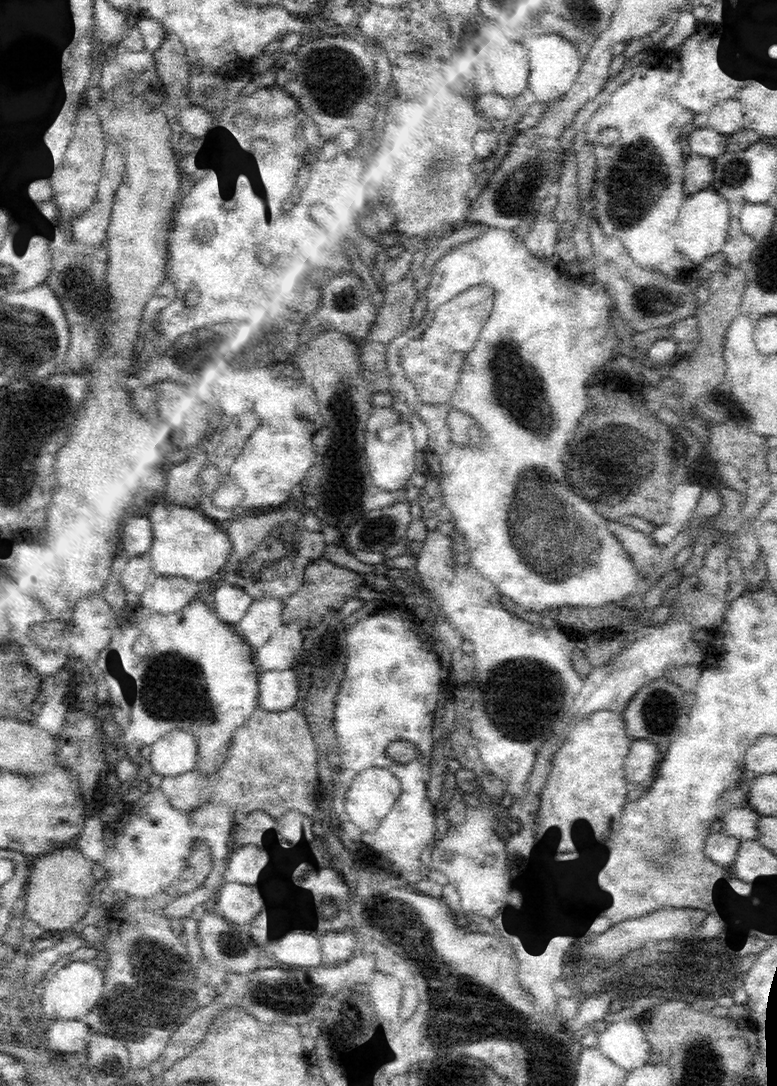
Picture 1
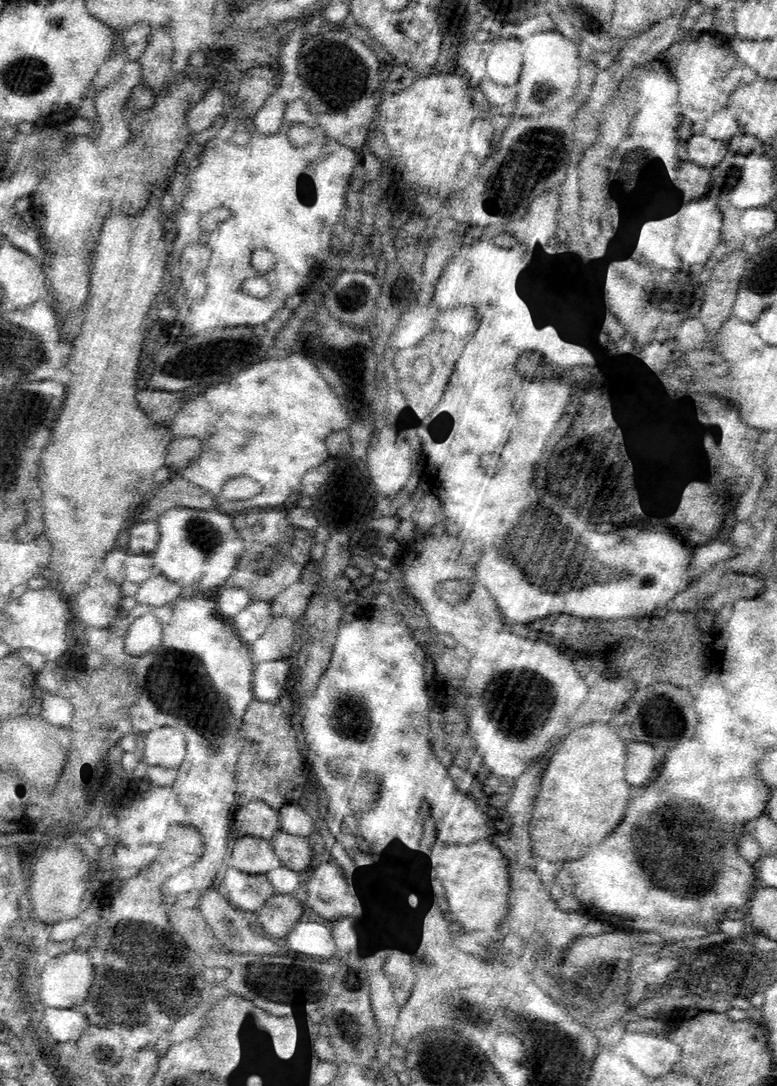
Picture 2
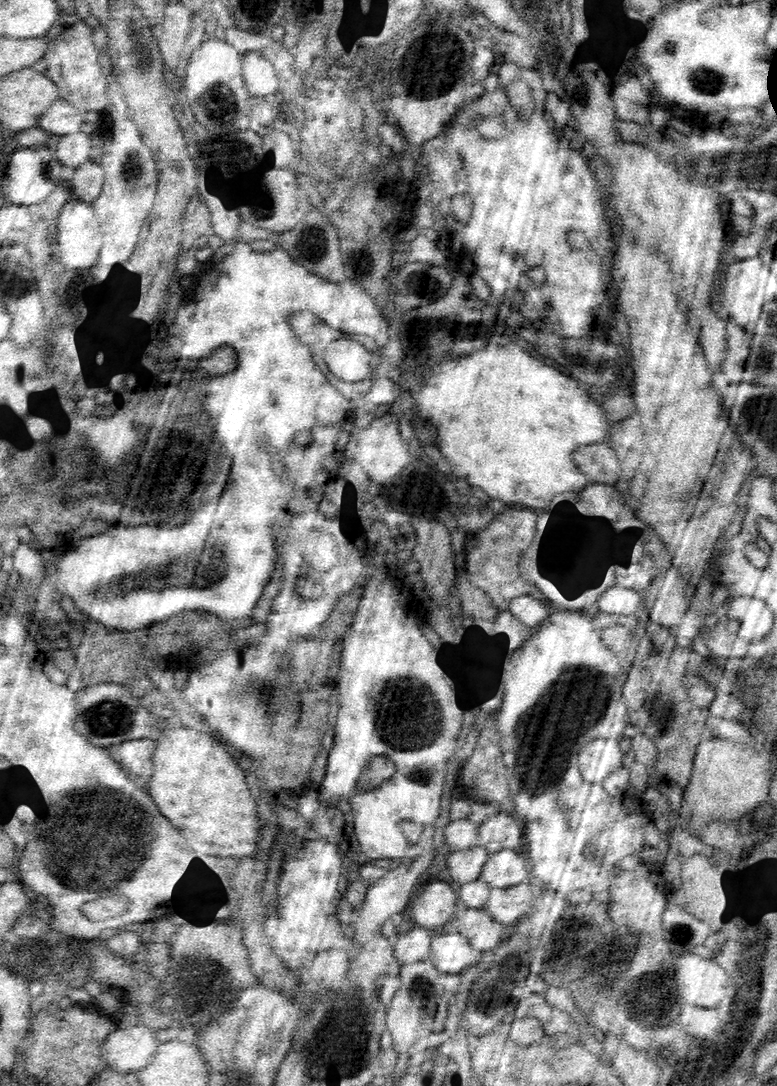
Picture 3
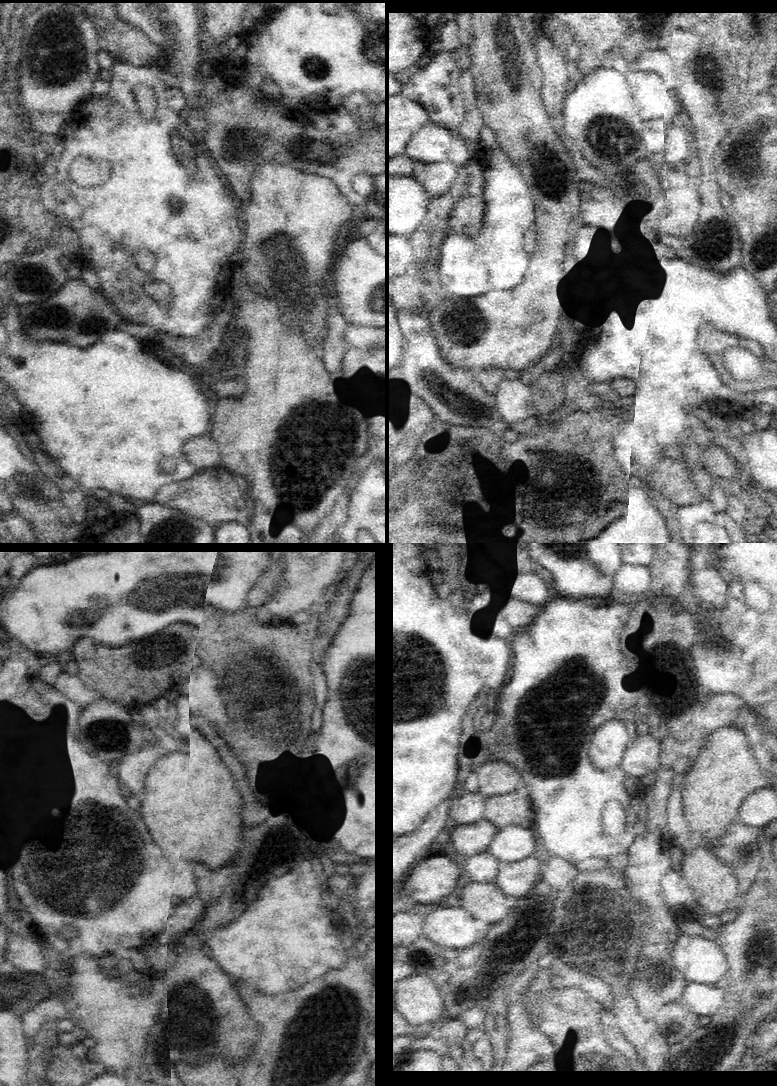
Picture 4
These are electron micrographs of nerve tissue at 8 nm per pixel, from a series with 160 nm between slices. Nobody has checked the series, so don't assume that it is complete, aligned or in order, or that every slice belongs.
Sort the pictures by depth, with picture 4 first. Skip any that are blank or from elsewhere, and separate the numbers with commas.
4, 3, 2, 1

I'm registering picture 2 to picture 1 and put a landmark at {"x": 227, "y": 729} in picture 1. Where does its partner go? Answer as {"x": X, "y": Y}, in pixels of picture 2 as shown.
{"x": 219, "y": 715}

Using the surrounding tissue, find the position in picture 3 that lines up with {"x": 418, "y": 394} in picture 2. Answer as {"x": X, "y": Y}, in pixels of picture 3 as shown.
{"x": 349, "y": 378}

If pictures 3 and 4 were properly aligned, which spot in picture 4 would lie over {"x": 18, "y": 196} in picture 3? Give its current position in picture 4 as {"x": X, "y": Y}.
{"x": 395, "y": 221}

